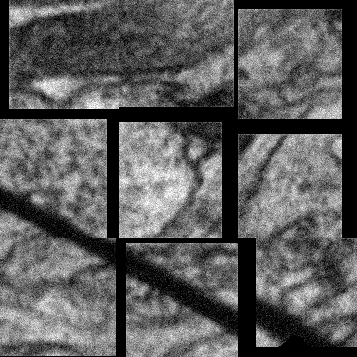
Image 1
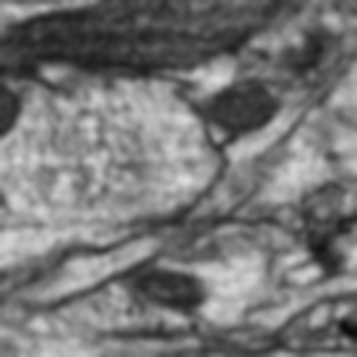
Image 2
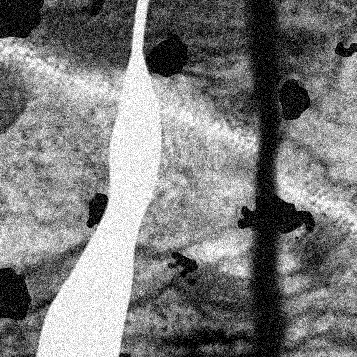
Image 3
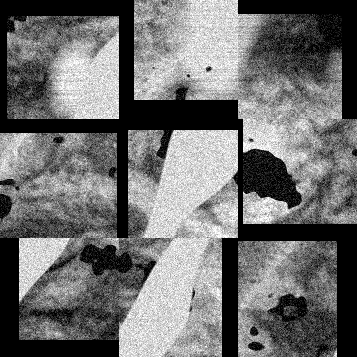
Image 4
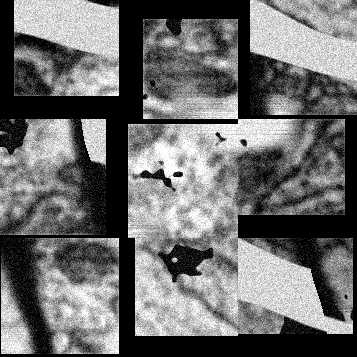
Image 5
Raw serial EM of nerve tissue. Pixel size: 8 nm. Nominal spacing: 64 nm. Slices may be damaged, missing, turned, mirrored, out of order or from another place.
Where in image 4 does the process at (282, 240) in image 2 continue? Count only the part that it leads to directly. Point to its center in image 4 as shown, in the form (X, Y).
(47, 329)

